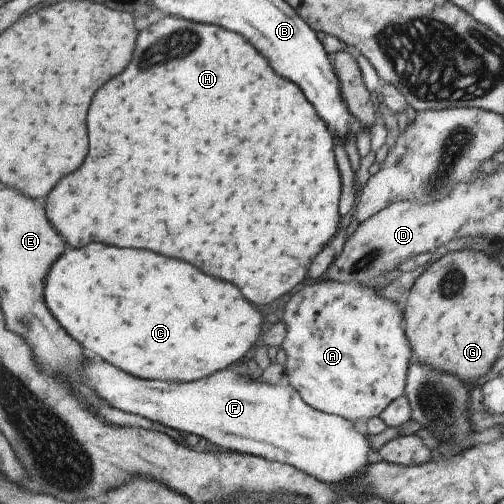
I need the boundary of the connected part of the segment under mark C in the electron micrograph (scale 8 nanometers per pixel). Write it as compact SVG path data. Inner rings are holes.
M108 244L70 250L52 270L48 304L52 304L52 312L60 316L64 328L68 328L88 352L148 380L192 382L226 370L258 344L266 324L264 312L246 300L242 290L232 282L210 276L186 260L176 260L152 250L116 248Z

